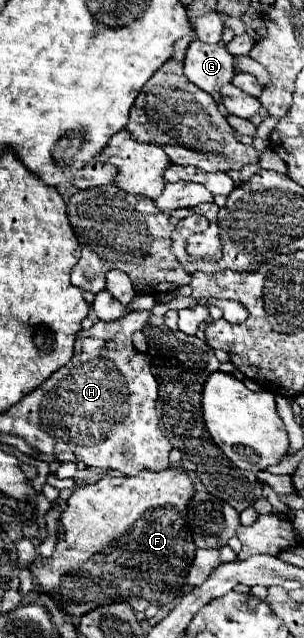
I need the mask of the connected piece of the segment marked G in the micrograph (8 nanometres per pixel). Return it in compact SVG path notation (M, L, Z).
M191 41L185 55L185 75L197 87L207 91L217 103L221 103L219 89L231 83L235 75L235 57L227 51L225 43L203 43Z

